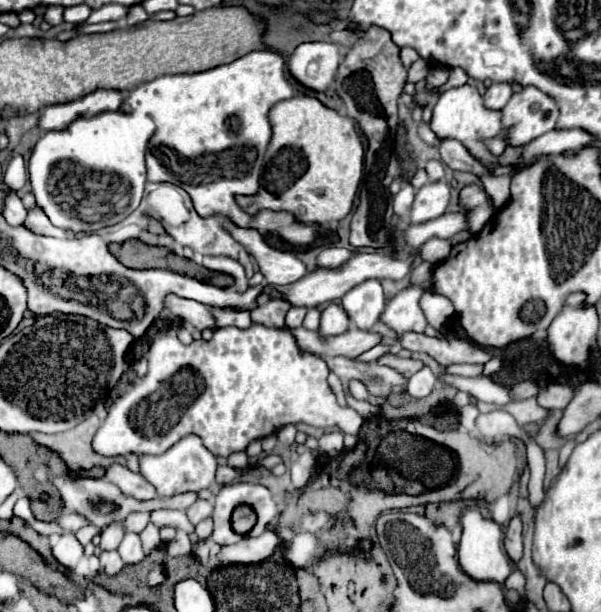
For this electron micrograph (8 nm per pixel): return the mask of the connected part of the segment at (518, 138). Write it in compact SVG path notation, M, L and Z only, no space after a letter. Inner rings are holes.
M522 87L510 97L506 107L502 109L502 131L494 139L486 141L486 149L490 151L490 155L498 157L502 155L502 151L506 151L506 147L524 147L536 137L552 131L556 119L558 119L558 107L546 93L542 93L536 87Z

